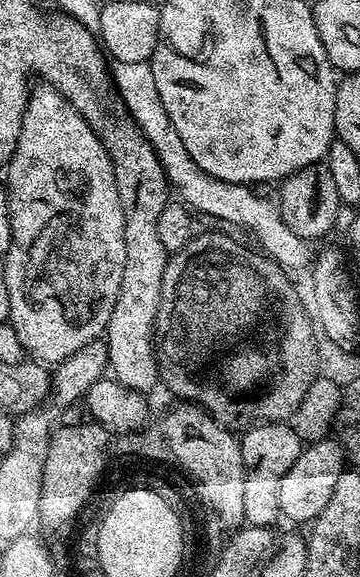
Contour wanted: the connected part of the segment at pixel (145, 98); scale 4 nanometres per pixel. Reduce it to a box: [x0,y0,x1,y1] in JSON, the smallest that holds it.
[110,62,313,271]

